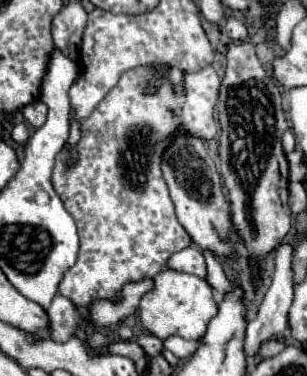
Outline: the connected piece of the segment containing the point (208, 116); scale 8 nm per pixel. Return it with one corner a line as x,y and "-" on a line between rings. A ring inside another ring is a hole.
149,66
125,72
89,120
81,124
79,162
69,168
65,148
55,162
53,186
73,216
81,238
77,264
63,276
59,294
80,306
77,311
83,318
94,299
115,300
125,284
153,278
167,266
171,254
193,246
191,236
177,222
169,190
161,180
161,152
179,126
203,140
217,134
213,110
221,80
207,66
201,72
185,74
185,94
179,94
167,78
157,82
153,72
-
149,84
157,86
157,94
143,92

